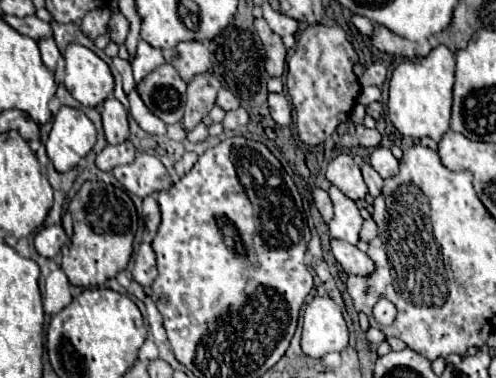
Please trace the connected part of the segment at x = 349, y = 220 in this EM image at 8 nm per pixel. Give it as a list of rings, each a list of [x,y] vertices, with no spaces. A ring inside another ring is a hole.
[[[335,186],[329,188],[329,196],[331,196],[333,206],[335,206],[335,216],[329,222],[329,236],[333,240],[345,240],[349,244],[357,244],[359,230],[363,224],[363,218],[359,214],[357,204]]]

